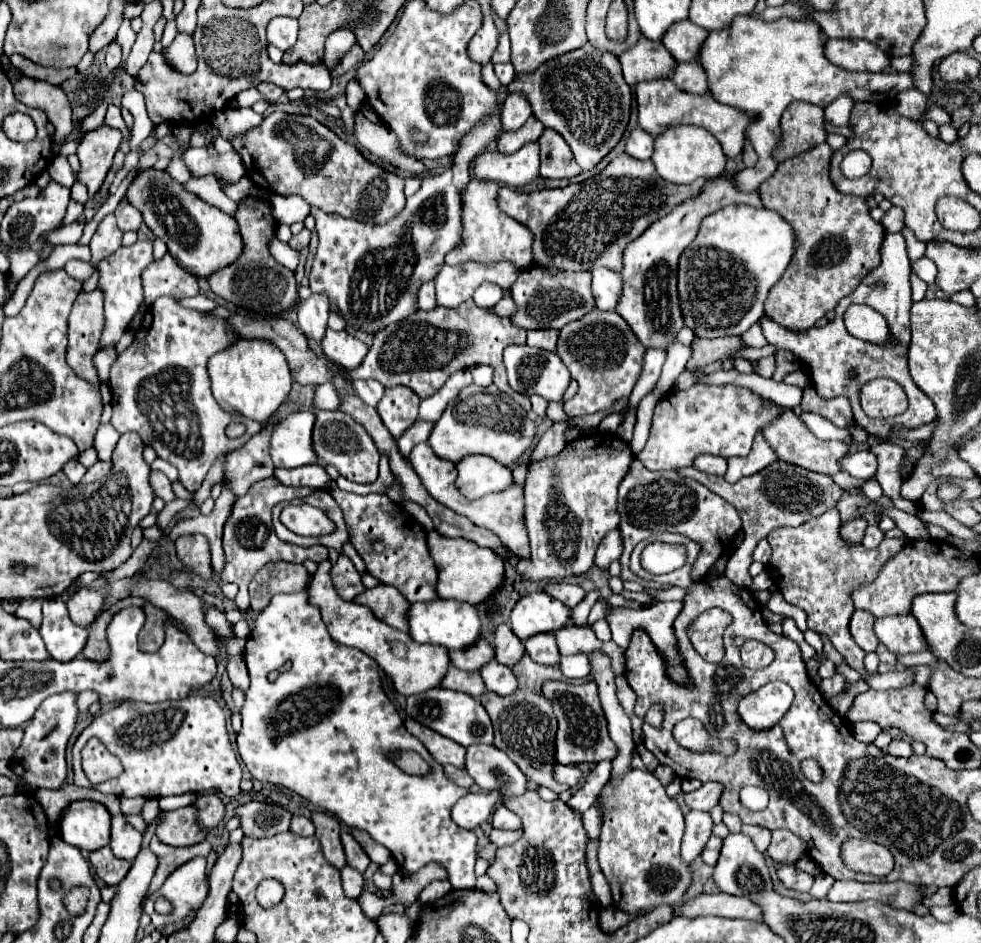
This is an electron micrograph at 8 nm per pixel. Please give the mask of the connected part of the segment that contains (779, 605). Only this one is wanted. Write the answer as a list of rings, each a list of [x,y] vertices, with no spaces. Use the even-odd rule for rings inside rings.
[[[771,596],[765,607],[773,613],[780,614],[786,617],[791,617],[795,621],[796,626],[802,632],[804,632],[804,630],[808,628],[806,612],[801,608],[786,602],[783,596]]]

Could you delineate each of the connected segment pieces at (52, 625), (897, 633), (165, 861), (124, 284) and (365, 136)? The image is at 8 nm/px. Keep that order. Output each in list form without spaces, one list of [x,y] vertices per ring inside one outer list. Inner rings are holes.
[[[46,598],[44,600],[44,620],[40,624],[40,634],[46,642],[48,652],[54,660],[74,660],[88,640],[88,630],[76,626],[66,610],[62,598]]]
[[[890,616],[880,618],[874,624],[878,640],[894,654],[912,654],[930,650],[926,638],[922,638],[922,630],[914,616]]]
[[[156,836],[152,838],[149,847],[152,848],[152,852],[158,856],[160,864],[158,864],[158,872],[154,874],[154,880],[150,884],[150,894],[154,890],[158,890],[164,880],[182,864],[186,864],[188,860],[196,858],[196,856],[208,856],[212,852],[212,844],[208,840],[200,842],[200,844],[194,844],[194,846],[186,846],[186,848],[174,848],[174,846],[166,846],[162,844]]]
[[[138,240],[132,246],[120,246],[112,256],[108,256],[106,260],[102,260],[98,264],[98,270],[100,270],[98,288],[102,288],[106,294],[106,300],[104,300],[104,320],[106,322],[104,322],[104,330],[100,336],[100,348],[102,350],[118,344],[122,334],[128,330],[128,324],[132,322],[134,314],[138,312],[140,304],[144,302],[140,274],[142,274],[142,268],[146,268],[150,262],[154,262],[152,242]]]
[[[358,112],[354,136],[360,146],[368,148],[378,158],[384,158],[392,166],[408,170],[416,176],[424,176],[426,166],[420,160],[410,158],[410,154],[402,154],[402,148],[398,146],[398,136],[384,122],[370,122],[362,116],[362,112]]]

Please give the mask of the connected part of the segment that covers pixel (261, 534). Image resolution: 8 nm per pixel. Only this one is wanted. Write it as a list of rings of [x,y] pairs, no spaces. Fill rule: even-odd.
[[[266,478],[262,482],[256,482],[254,486],[250,486],[248,494],[244,498],[240,498],[234,506],[232,506],[232,514],[224,524],[224,570],[220,574],[220,582],[234,582],[240,586],[240,592],[236,596],[236,606],[238,610],[248,610],[248,584],[252,580],[252,576],[266,564],[266,562],[276,562],[276,560],[286,560],[286,562],[298,562],[302,564],[304,560],[314,560],[314,562],[322,562],[328,558],[328,550],[324,546],[314,546],[314,548],[300,548],[296,544],[288,544],[278,540],[278,536],[274,534],[272,528],[272,508],[278,502],[284,500],[294,500],[311,495],[317,489],[310,487],[288,488],[282,486],[276,478]]]

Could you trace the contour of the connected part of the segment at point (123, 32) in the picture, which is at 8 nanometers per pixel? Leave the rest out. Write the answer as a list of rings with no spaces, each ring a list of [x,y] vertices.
[[[126,18],[126,20],[122,22],[122,26],[120,26],[120,30],[118,30],[118,36],[116,36],[116,42],[118,42],[120,48],[122,48],[122,61],[117,68],[124,68],[128,52],[130,52],[134,40],[136,40],[136,32],[130,28],[130,20]]]

